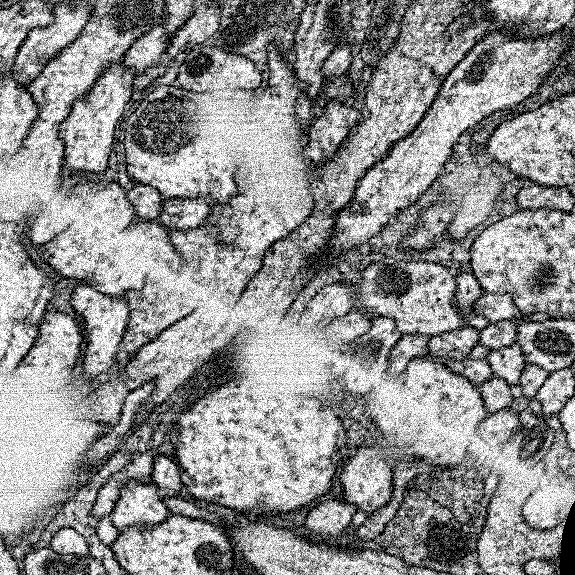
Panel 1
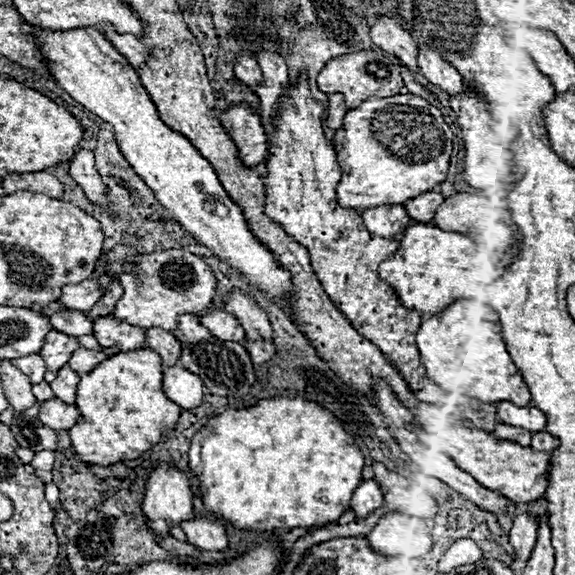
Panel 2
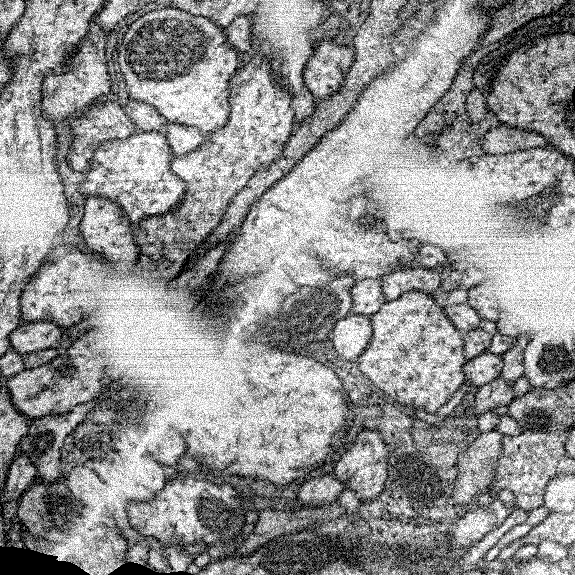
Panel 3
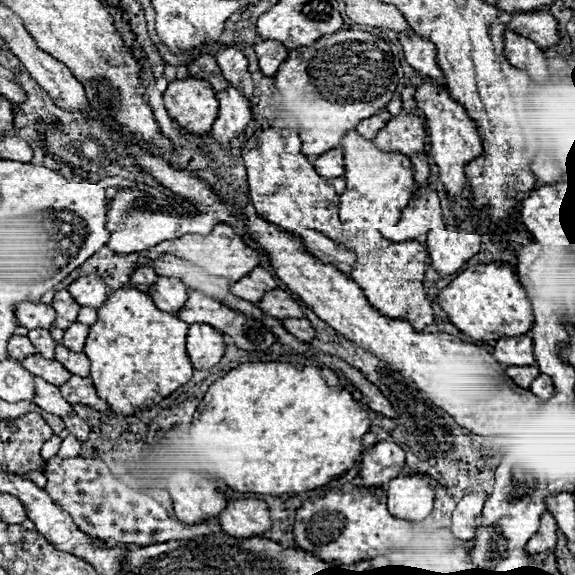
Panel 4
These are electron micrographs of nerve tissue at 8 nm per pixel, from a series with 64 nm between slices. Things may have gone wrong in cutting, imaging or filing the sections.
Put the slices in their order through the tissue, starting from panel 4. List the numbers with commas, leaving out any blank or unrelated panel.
4, 3, 2, 1

